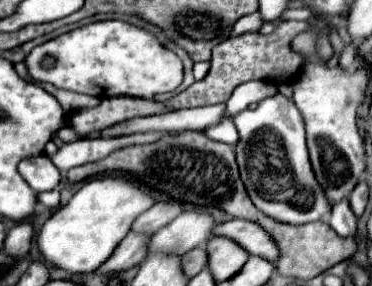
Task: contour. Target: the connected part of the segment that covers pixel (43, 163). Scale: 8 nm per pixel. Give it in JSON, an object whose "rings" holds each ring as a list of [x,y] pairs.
{"rings":[[[36,156],[36,158],[26,158],[18,166],[22,178],[30,184],[34,192],[46,192],[54,190],[60,182],[60,170],[52,164],[48,156]]]}

